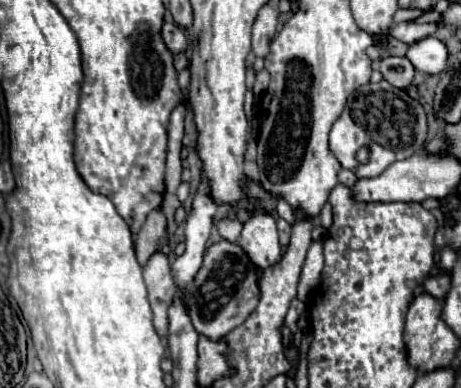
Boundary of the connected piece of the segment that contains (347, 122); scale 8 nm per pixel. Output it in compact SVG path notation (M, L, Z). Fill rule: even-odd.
M386 81L368 83L348 99L346 109L334 123L330 131L330 151L344 169L354 171L358 177L378 177L394 161L408 159L420 151L426 139L426 129L428 125L422 105L406 91L400 91ZM360 151L366 151L366 159L360 159Z

